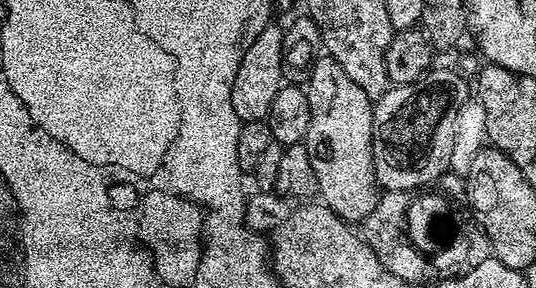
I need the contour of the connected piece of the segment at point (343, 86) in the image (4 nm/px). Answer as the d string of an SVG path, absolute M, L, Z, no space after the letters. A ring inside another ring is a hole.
M322 54L309 68L309 78L305 87L307 105L311 105L311 125L307 125L305 148L307 157L311 157L311 165L315 169L315 181L319 181L317 190L320 202L350 225L364 224L365 219L373 212L379 198L379 188L373 164L373 108L374 100L347 73L343 73L343 65L331 56Z

